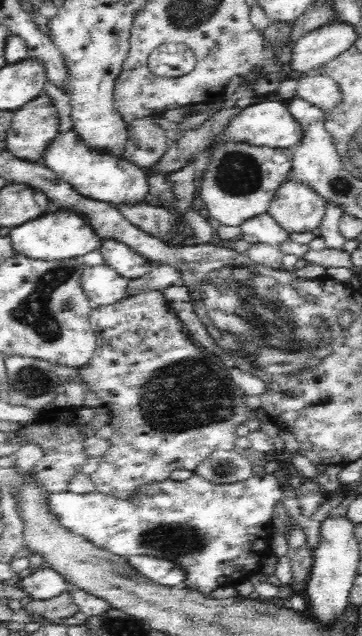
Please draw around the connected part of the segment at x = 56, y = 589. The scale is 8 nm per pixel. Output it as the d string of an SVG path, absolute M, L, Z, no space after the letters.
M51 567L25 572L20 576L18 585L31 595L32 599L48 599L56 597L70 589L70 583Z

